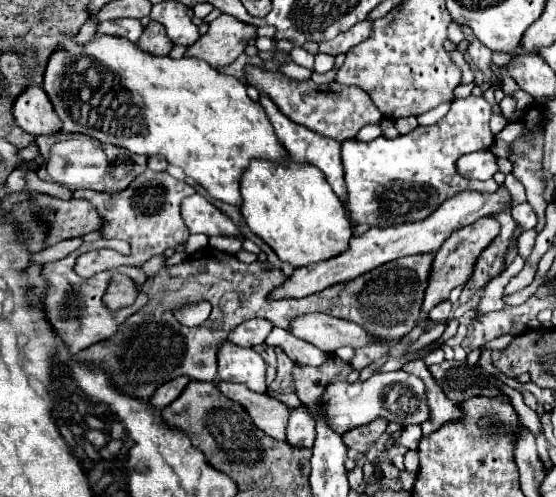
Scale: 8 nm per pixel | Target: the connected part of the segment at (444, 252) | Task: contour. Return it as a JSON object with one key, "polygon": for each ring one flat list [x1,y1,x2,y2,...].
{"polygon":[[484,216,480,220,476,220,474,224,468,224,464,228,460,228,458,232,454,232,436,252,434,258,434,266,432,266,432,274,430,274,430,282,426,288,426,298,422,304,422,310,428,314,434,306,438,306,440,302,448,300,448,294,456,288,456,286,464,286,468,276,472,274,472,266,478,258,478,254,492,242,492,238,496,238,500,232,500,224,496,218,492,216]]}

